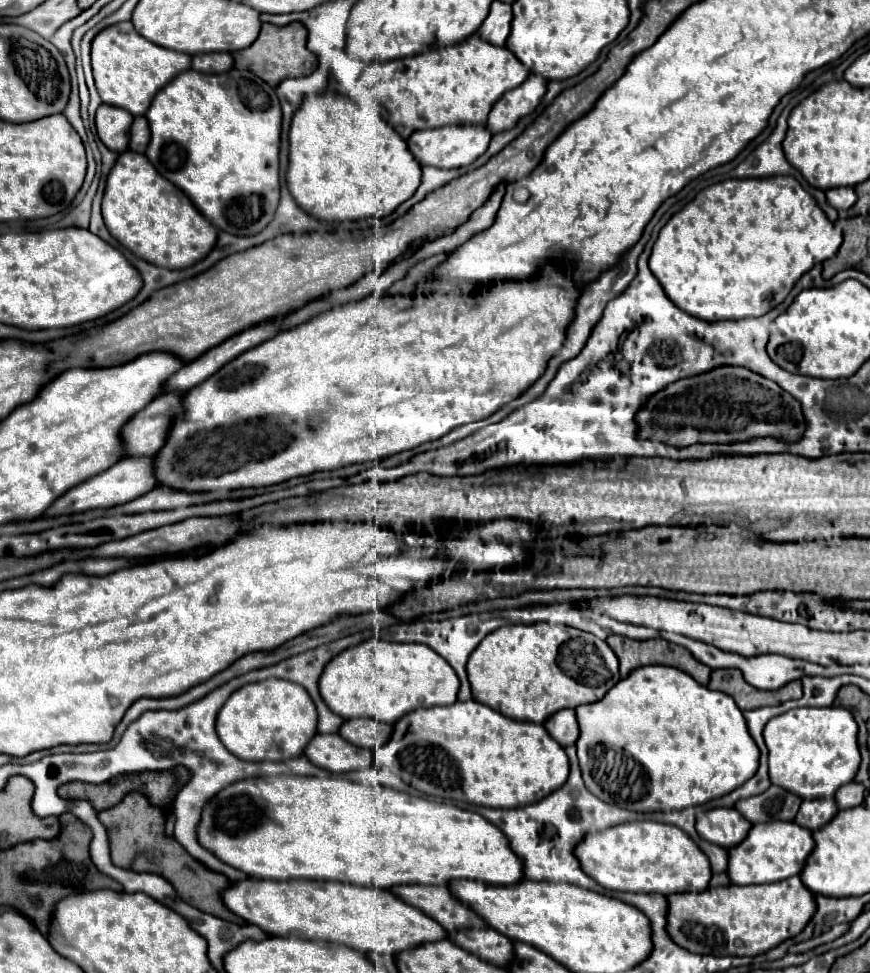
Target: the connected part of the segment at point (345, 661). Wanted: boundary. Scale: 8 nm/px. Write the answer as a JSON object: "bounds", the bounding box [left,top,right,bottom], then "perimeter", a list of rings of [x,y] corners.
{"bounds":[318,637,460,725],"perimeter":[[[376,637],[344,649],[326,663],[318,681],[322,699],[340,717],[372,717],[390,725],[414,709],[454,703],[458,685],[460,681],[454,669],[450,669],[428,645],[390,643]]]}

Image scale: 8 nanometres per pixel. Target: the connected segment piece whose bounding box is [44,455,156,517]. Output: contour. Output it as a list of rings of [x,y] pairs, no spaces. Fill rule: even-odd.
[[[154,455],[152,457],[124,457],[106,473],[98,473],[98,477],[92,477],[84,481],[84,485],[76,485],[74,489],[66,491],[46,513],[44,517],[54,517],[62,513],[80,513],[96,507],[114,507],[120,503],[126,503],[130,499],[136,499],[156,487],[154,479]]]

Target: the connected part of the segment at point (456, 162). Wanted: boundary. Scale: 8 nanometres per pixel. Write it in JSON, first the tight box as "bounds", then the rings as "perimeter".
{"bounds":[408,125,492,169],"perimeter":[[[444,125],[438,129],[414,131],[408,139],[408,147],[420,165],[432,165],[440,169],[454,169],[474,163],[486,149],[492,139],[492,133],[486,125]]]}

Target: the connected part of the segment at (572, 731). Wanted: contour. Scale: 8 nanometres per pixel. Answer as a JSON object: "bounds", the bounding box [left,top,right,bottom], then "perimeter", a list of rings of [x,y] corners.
{"bounds":[544,709,578,747],"perimeter":[[[562,709],[558,713],[554,713],[552,717],[548,717],[544,721],[546,731],[550,733],[550,737],[554,737],[554,741],[558,741],[562,747],[574,745],[578,739],[578,723],[576,723],[576,713],[574,709]]]}

